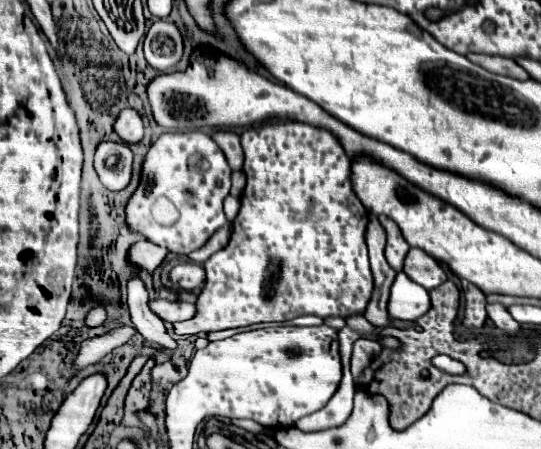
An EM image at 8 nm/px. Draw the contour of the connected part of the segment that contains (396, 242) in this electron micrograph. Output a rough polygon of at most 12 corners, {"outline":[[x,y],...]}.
{"outline":[[378,216],[386,230],[386,260],[396,272],[402,270],[410,246],[396,222]]}

